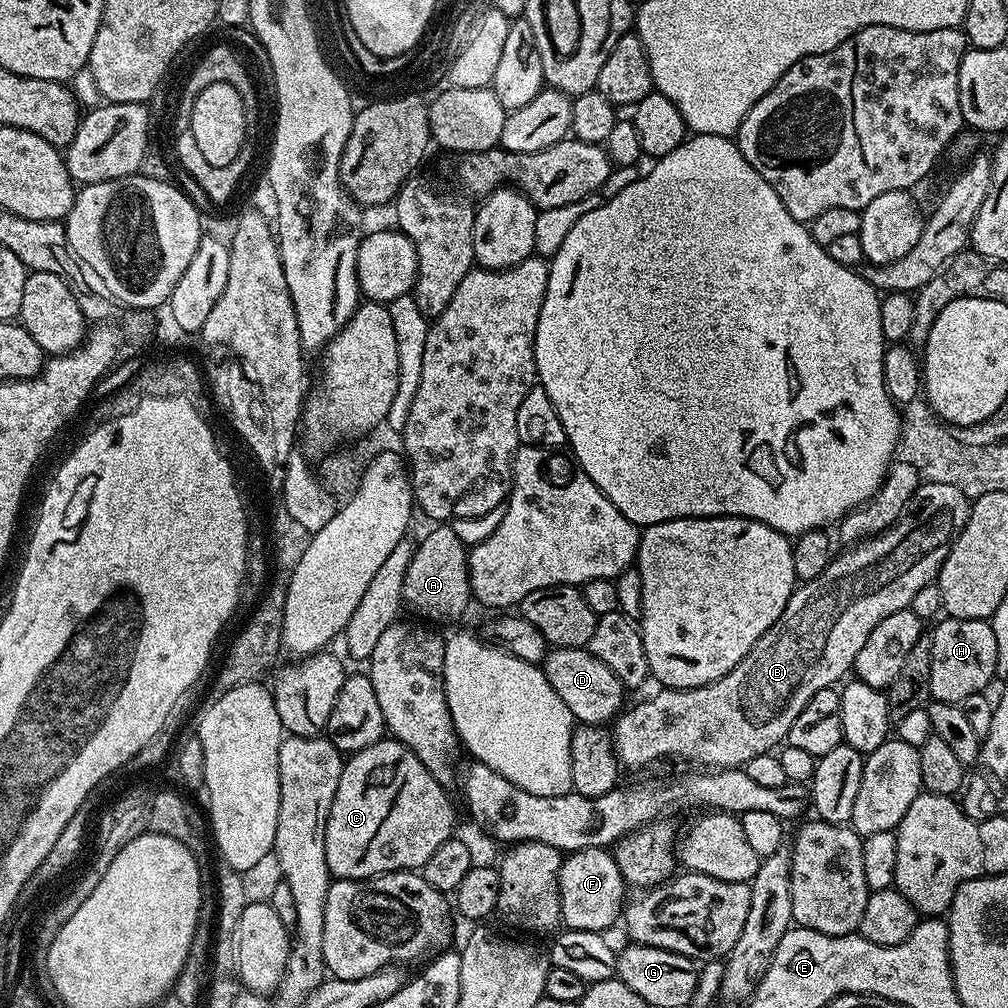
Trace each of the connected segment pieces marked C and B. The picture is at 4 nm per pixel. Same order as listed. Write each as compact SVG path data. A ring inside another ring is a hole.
M385 738L366 746L366 750L351 753L345 759L342 778L338 778L338 794L334 794L334 806L330 806L330 818L326 822L326 866L337 880L368 880L371 876L384 876L388 872L407 872L423 869L426 858L442 846L442 842L453 839L456 828L456 808L448 797L449 789L436 781L434 774L422 766L422 762L401 742L395 738Z
M921 483L904 505L903 514L890 527L851 545L841 556L839 553L818 578L803 581L792 593L790 602L786 602L782 618L758 638L750 654L746 654L730 674L701 688L661 687L649 700L621 711L614 721L617 760L625 769L644 768L669 756L672 760L693 760L696 763L693 765L715 770L739 768L748 764L750 758L758 758L758 754L779 749L787 741L794 718L802 714L802 706L806 706L818 690L839 685L853 671L858 653L874 626L878 626L882 618L890 618L890 614L905 611L914 594L939 577L942 562L966 526L969 507L970 497L958 490L958 486Z

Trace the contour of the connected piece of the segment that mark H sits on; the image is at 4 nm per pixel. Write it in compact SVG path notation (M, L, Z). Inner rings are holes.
M948 616L941 619L936 626L930 632L932 649L928 685L932 691L931 699L961 705L972 694L984 692L992 676L997 675L998 641L995 640L994 630L987 620Z

